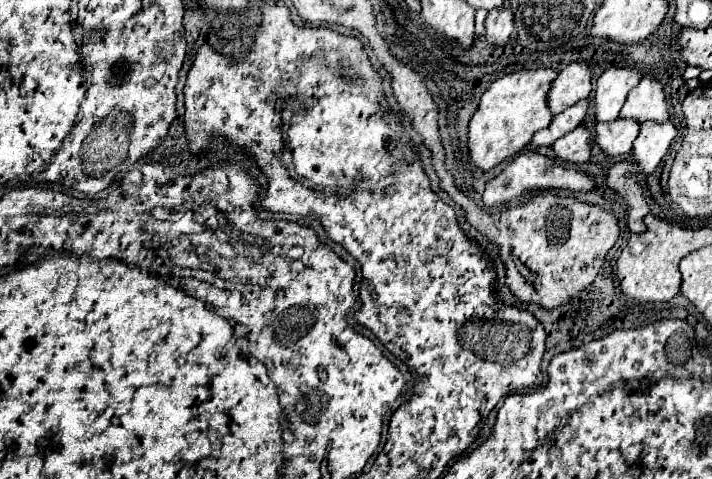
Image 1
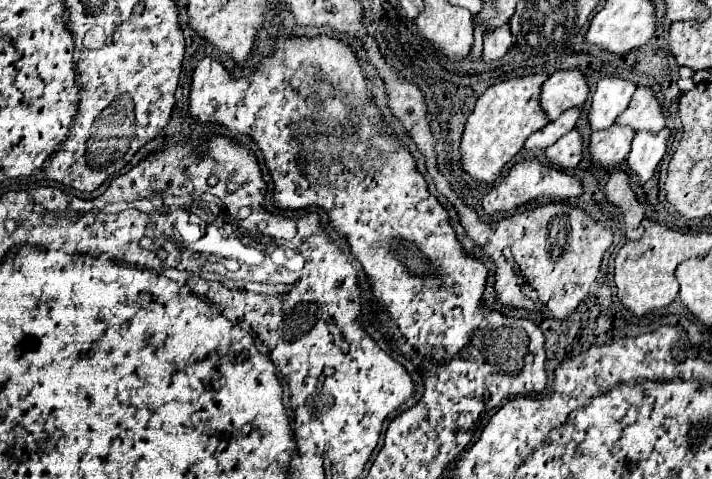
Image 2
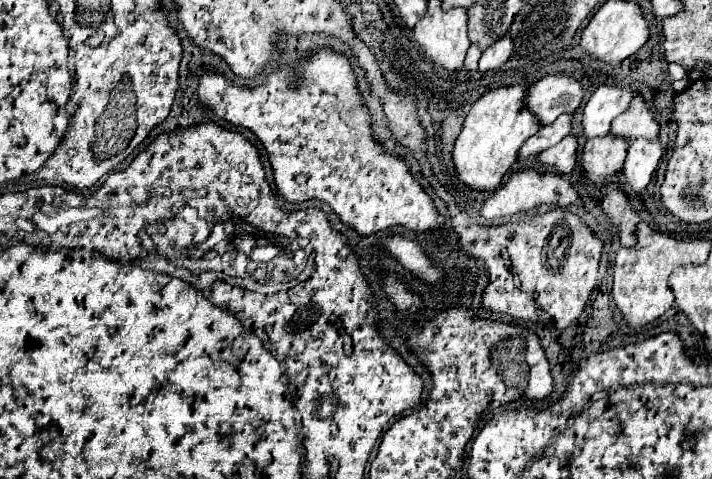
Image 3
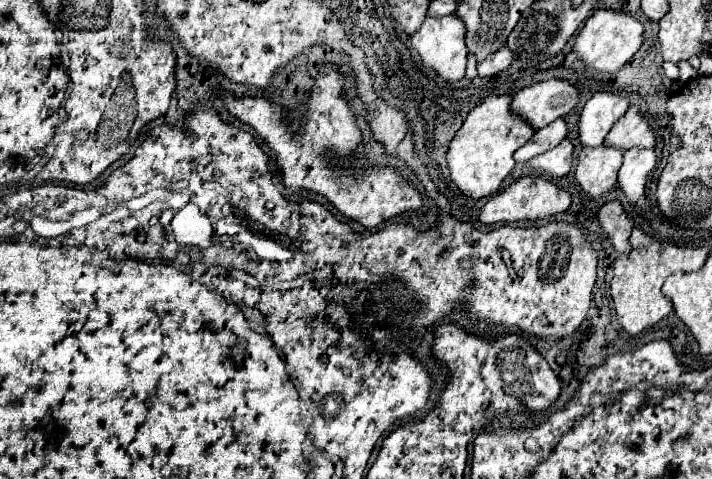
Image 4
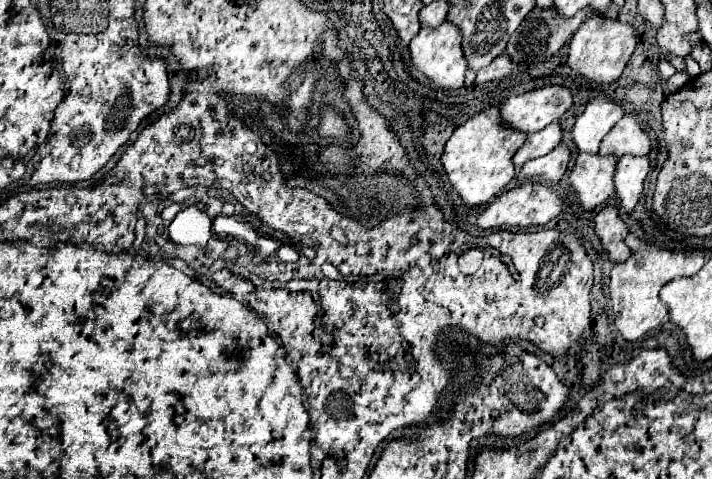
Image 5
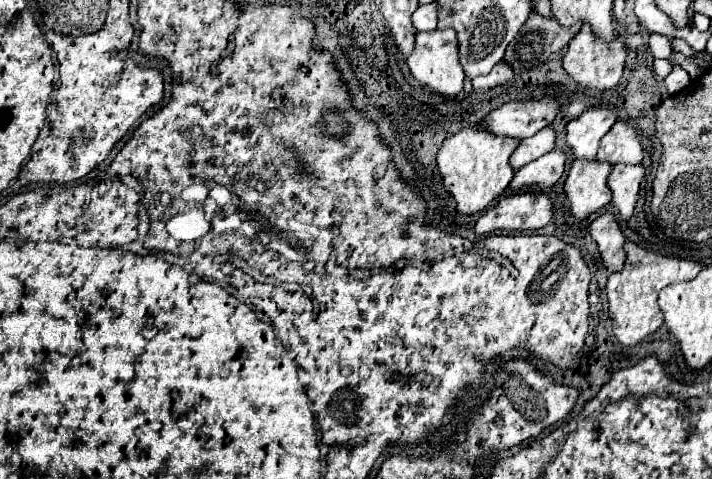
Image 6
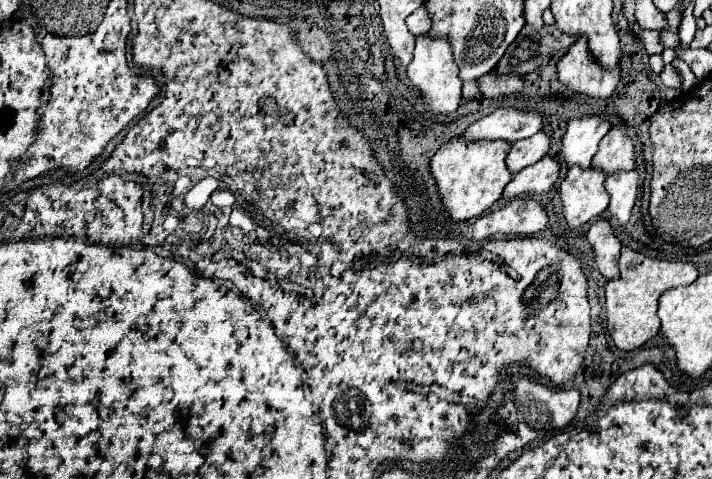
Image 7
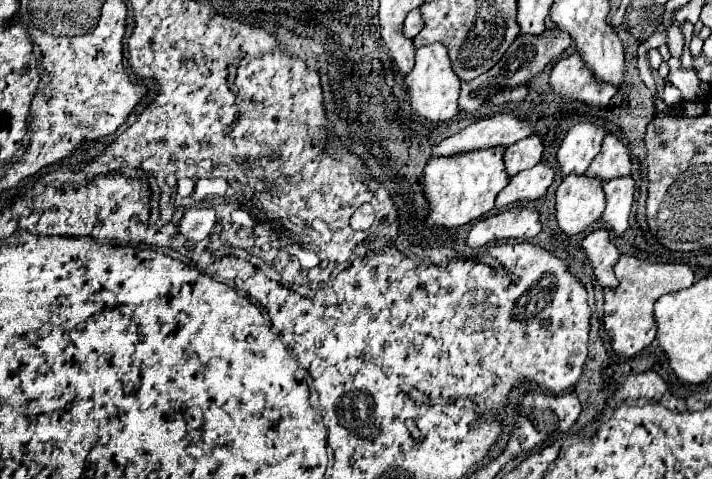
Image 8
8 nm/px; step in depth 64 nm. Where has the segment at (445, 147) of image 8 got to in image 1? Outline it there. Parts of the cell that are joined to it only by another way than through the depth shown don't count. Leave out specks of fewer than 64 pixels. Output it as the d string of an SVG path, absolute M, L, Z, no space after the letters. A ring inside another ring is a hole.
M574 62L568 68L564 68L556 80L552 80L550 90L548 90L548 108L556 116L562 110L574 106L578 100L588 98L592 86L592 72L588 64L584 62Z

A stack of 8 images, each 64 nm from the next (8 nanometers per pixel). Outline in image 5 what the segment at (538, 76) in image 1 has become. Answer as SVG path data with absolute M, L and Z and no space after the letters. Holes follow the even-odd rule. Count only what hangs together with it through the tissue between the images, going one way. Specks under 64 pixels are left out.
M498 106L476 114L468 122L456 128L456 132L450 136L444 154L442 154L442 166L448 174L450 184L456 188L456 192L462 198L462 204L468 208L480 206L496 198L502 188L514 178L514 166L512 156L516 150L524 144L526 136L520 132L514 132L504 128L498 118Z

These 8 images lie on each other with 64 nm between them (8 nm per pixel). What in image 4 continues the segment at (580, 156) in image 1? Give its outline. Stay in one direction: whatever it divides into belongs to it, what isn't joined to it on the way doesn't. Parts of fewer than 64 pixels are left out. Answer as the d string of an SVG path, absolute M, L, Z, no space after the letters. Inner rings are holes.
M566 138L556 148L532 158L528 162L528 166L534 172L546 174L550 180L566 176L570 172L570 168L572 168L572 144L570 144L570 140Z

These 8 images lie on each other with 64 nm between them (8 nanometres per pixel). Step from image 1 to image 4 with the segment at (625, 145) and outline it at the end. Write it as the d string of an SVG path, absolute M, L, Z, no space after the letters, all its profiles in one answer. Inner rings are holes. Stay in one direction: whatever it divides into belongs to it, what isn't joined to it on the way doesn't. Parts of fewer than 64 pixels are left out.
M582 148L574 178L592 200L602 198L616 186L616 174L622 164L622 152L616 148Z

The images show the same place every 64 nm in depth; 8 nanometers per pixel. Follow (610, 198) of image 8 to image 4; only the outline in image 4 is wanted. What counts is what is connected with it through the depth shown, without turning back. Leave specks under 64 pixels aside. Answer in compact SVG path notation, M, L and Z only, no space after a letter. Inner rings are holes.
M626 150L624 162L618 172L618 188L628 198L628 204L634 206L636 200L644 194L644 184L656 166L654 150Z

